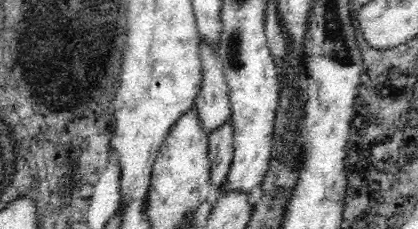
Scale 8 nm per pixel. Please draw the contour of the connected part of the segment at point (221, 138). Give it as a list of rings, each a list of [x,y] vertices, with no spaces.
[[[231,122],[223,123],[209,133],[209,158],[211,165],[211,183],[220,189],[226,181],[233,158],[233,127]]]

